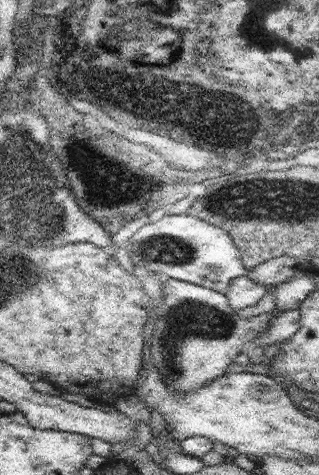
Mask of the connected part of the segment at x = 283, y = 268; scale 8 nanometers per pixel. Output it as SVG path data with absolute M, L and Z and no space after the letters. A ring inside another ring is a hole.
M277 256L247 271L248 276L266 286L279 285L299 272L297 260L291 256Z

